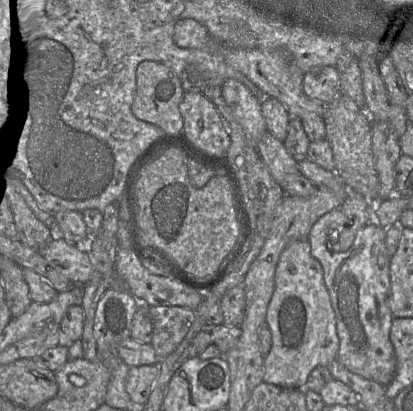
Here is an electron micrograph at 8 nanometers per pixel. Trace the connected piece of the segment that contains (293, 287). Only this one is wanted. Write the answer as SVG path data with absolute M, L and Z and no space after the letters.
M308 239L291 242L281 253L275 270L275 289L269 302L265 325L271 332L272 346L264 356L263 382L286 389L304 389L311 371L317 366L328 366L336 359L339 338L336 316L326 288L321 264L311 254Z

